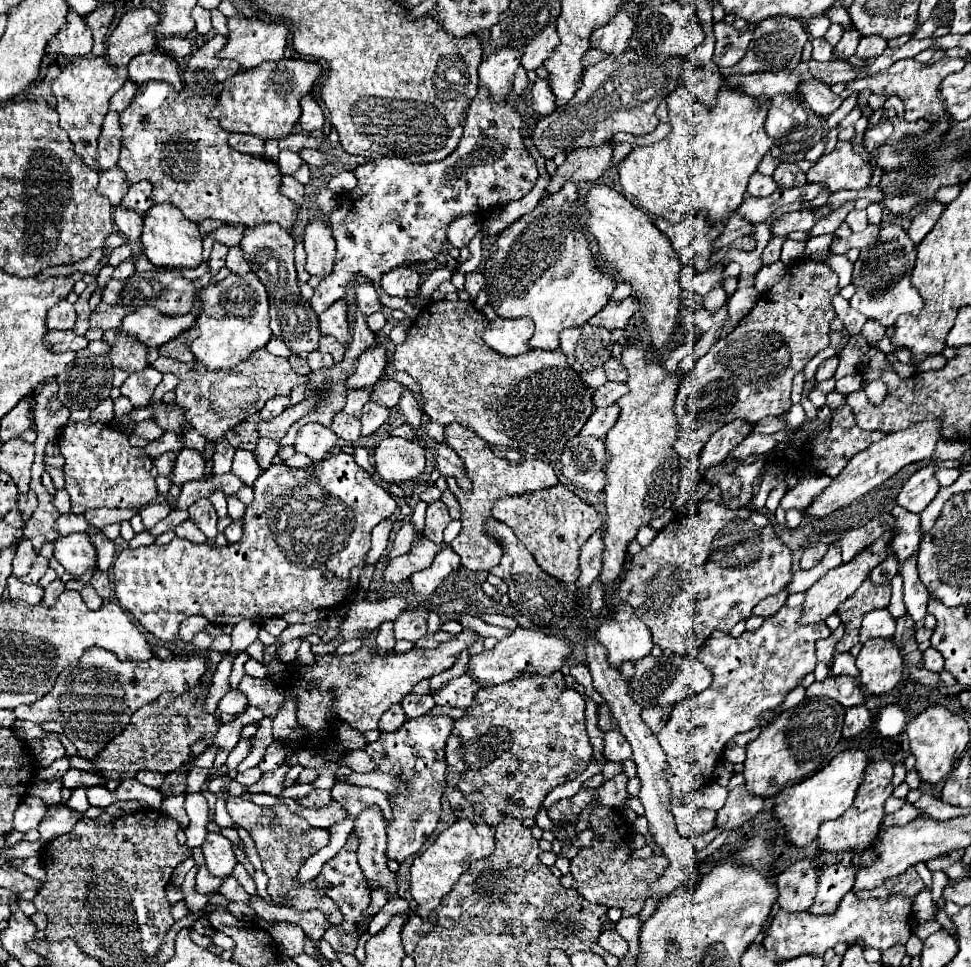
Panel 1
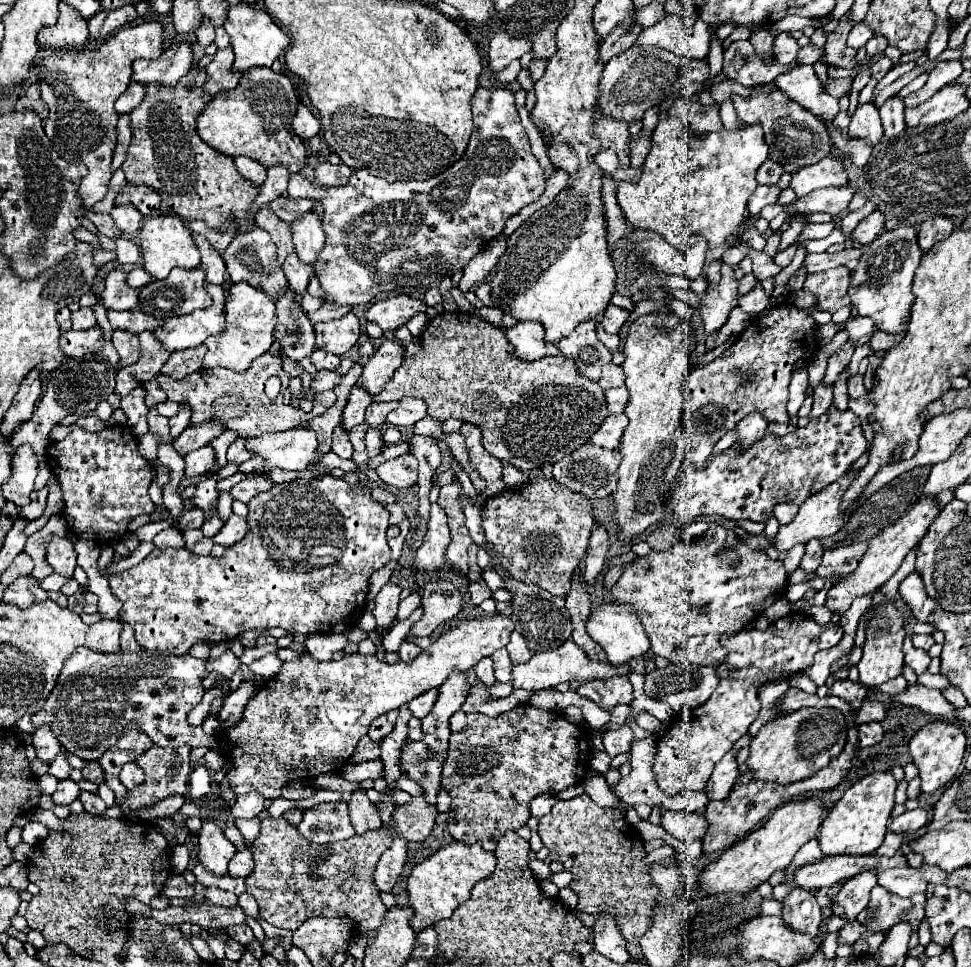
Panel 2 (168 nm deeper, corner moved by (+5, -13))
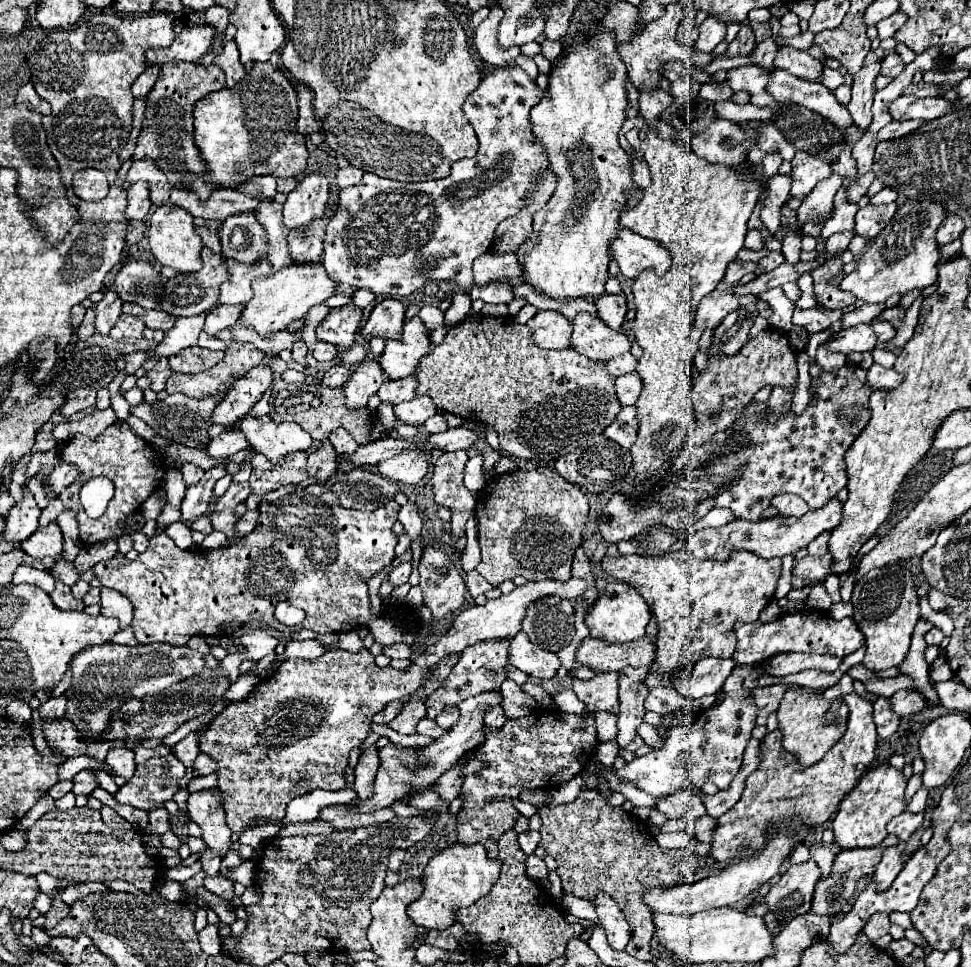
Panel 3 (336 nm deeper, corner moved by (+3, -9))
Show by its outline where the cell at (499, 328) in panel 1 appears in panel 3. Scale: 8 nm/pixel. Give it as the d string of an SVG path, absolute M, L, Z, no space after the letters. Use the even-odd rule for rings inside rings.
M538 311L526 327L532 331L534 345L542 349L566 349L570 347L572 321L558 311Z

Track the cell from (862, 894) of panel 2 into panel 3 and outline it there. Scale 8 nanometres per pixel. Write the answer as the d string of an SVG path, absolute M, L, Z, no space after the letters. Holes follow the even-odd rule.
M900 841L898 847L890 847L884 851L882 861L874 869L874 875L870 875L870 879L872 879L872 883L876 883L878 891L886 891L890 887L890 883L896 879L896 875L900 873L900 869L904 867L904 859L902 859L904 849L906 849L906 845Z

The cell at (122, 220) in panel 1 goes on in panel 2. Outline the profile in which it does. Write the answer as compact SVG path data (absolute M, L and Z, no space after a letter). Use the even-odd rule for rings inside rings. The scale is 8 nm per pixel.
M114 205L112 209L114 223L122 229L124 235L136 235L142 223L142 213L134 205Z

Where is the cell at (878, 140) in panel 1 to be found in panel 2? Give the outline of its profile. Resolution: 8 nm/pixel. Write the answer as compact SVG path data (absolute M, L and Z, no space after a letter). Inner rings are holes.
M866 103L866 105L858 105L852 113L852 123L848 127L848 133L852 137L864 139L868 143L876 143L882 139L884 131L882 131L882 121L878 115L878 109L874 103Z

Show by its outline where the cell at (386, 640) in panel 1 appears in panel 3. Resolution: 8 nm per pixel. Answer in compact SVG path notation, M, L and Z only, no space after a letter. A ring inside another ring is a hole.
M400 563L400 565L388 575L390 585L392 585L394 589L400 587L400 585L404 585L404 583L408 581L408 577L410 577L410 571L412 571L412 563Z

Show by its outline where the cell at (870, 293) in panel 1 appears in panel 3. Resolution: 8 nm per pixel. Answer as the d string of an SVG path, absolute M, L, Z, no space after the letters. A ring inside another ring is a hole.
M908 201L896 213L884 231L868 241L866 251L858 257L856 269L840 283L844 291L854 293L864 303L886 303L896 293L908 293L914 289L936 283L936 263L940 259L934 231L946 217L946 211L932 201Z

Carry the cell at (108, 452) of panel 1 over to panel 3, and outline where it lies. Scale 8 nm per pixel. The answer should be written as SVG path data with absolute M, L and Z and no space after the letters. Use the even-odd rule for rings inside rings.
M116 421L96 439L76 435L74 439L70 439L68 443L62 445L60 455L62 455L62 461L66 461L70 465L76 465L76 469L80 473L80 477L60 493L60 501L64 503L64 507L68 511L76 513L78 527L80 527L80 539L82 539L84 545L94 545L94 543L114 539L116 535L120 535L124 523L128 519L132 519L132 515L140 511L140 505L162 485L162 479L164 479L164 473L166 473L162 457L156 453L156 449L148 441L144 441L142 437L134 435L130 425L124 423L124 421ZM98 475L104 475L104 477L112 479L112 483L116 487L116 493L114 493L106 513L100 519L92 521L84 513L84 507L78 499L78 493L80 493L80 487L88 479L98 477Z

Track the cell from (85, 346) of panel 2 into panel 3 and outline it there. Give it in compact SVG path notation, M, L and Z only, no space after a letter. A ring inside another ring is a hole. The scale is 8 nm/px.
M108 291L104 295L104 299L94 305L94 311L96 311L96 331L98 333L102 333L102 335L110 333L110 329L114 327L114 323L122 315L122 311L120 311L122 303L124 301L114 291Z

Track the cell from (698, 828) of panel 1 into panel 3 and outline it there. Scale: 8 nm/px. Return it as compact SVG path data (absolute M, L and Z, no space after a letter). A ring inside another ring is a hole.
M676 791L668 797L664 797L656 809L666 815L666 819L686 819L696 821L706 813L706 807L702 805L700 797L694 795L694 791Z

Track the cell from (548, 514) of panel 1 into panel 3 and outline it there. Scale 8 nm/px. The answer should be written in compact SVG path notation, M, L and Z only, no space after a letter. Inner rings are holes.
M554 469L514 471L492 477L478 493L476 521L482 561L478 573L492 585L516 575L528 581L570 579L574 551L582 545L584 527L590 519L588 497Z

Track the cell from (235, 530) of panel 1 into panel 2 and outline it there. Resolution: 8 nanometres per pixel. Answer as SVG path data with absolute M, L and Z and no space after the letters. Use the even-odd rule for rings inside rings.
M232 515L226 521L226 525L222 527L222 531L216 537L212 537L212 541L218 543L218 545L222 545L222 547L230 547L236 541L240 541L244 535L246 535L246 517Z

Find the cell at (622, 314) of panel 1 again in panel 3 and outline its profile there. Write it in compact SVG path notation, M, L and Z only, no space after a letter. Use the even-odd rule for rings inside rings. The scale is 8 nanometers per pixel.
M624 293L620 295L602 295L596 299L598 307L598 317L614 331L618 331L624 323L626 317L626 297Z

